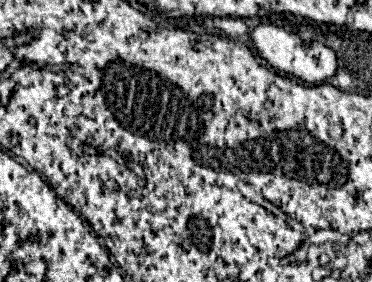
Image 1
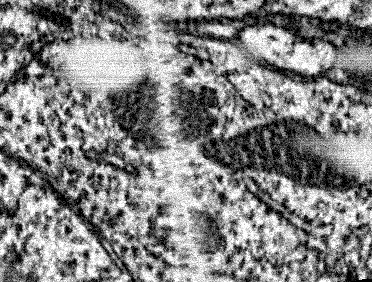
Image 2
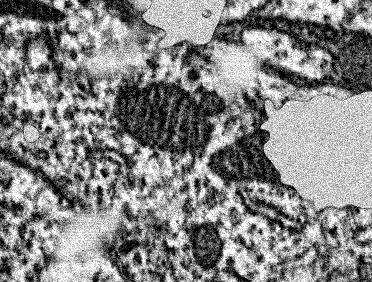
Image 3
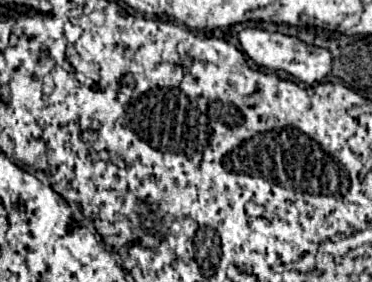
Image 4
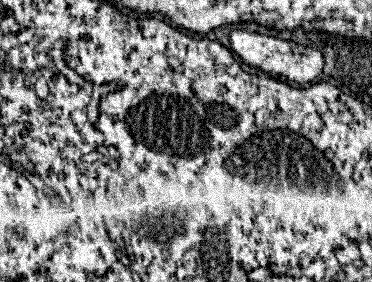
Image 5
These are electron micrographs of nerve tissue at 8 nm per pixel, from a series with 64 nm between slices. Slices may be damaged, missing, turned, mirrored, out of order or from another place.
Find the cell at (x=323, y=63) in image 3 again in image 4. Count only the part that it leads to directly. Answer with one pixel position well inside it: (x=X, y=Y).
(x=309, y=64)

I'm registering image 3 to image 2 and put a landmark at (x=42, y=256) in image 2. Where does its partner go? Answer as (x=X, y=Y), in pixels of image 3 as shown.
(x=46, y=252)

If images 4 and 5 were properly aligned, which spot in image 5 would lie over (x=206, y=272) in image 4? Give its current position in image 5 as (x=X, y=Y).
(x=213, y=272)

